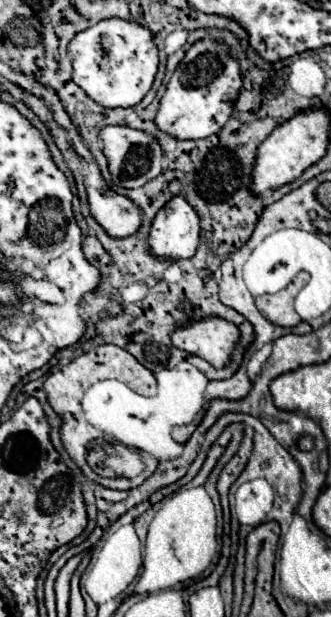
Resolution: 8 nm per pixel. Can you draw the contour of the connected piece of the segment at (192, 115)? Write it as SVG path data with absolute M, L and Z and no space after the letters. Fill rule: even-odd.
M198 41L186 51L186 57L168 81L154 123L162 133L168 133L178 141L204 139L218 133L230 119L240 89L242 77L238 71L238 61L232 59L230 49L224 43Z

